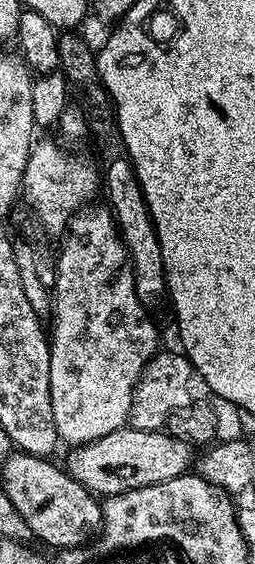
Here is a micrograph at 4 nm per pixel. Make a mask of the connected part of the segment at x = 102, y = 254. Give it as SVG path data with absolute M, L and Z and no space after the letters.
M95 205L80 210L62 235L63 247L57 250L55 289L51 299L49 388L53 420L57 424L60 443L71 448L86 446L128 425L135 385L149 360L160 349L159 334L151 323L151 314L138 300L134 290L135 274L116 226L116 217L106 205Z

